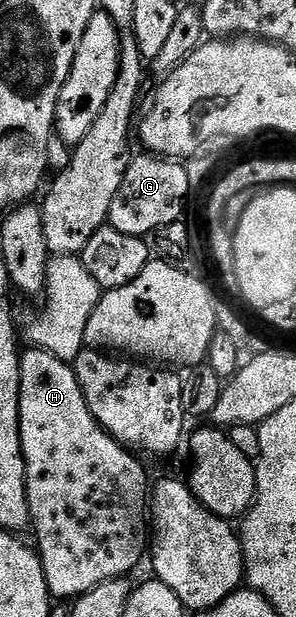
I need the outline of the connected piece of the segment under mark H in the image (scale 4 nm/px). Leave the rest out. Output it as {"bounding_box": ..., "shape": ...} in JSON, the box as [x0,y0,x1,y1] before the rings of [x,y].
{"bounding_box":[20,348,148,600],"shape":[[[37,348],[23,349],[21,351],[22,363],[22,391],[20,392],[20,436],[22,437],[22,455],[26,461],[26,491],[28,492],[28,504],[30,505],[30,516],[35,523],[54,522],[58,518],[58,526],[33,527],[34,534],[38,537],[36,541],[36,553],[42,562],[45,572],[45,580],[49,586],[50,595],[58,600],[70,598],[74,600],[86,594],[92,588],[107,582],[110,579],[125,577],[129,571],[134,569],[138,562],[148,550],[148,481],[146,482],[146,470],[137,462],[135,457],[125,446],[121,446],[111,434],[92,416],[88,404],[84,400],[84,392],[74,375],[73,365],[60,360],[52,352]]]}

